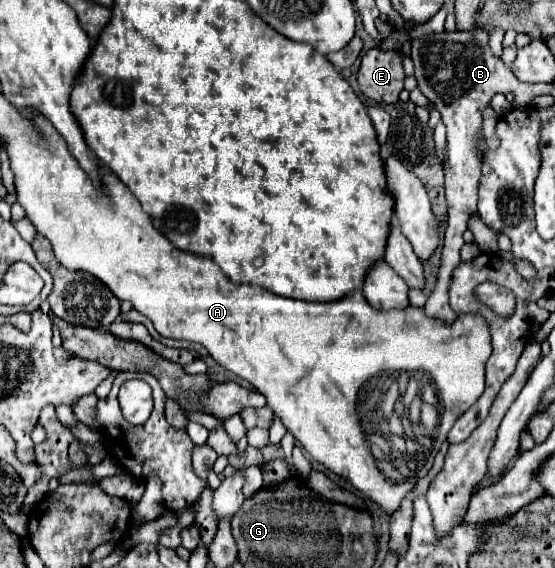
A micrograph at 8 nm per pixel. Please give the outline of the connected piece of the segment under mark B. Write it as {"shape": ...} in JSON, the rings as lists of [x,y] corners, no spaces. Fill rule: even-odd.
{"shape":[[[475,26],[467,32],[441,32],[427,34],[411,42],[411,60],[415,64],[415,78],[421,92],[435,102],[441,118],[447,126],[447,142],[449,142],[449,168],[445,170],[445,192],[447,192],[447,230],[445,230],[445,246],[441,258],[441,270],[437,278],[435,292],[429,296],[425,304],[425,314],[429,318],[441,320],[443,324],[451,324],[457,314],[449,308],[447,284],[451,282],[451,272],[461,262],[459,252],[463,242],[463,232],[467,230],[467,220],[473,210],[477,210],[477,184],[481,178],[481,158],[477,152],[477,138],[483,126],[483,108],[491,102],[493,94],[509,88],[509,68],[497,58],[489,48],[489,34]]]}

